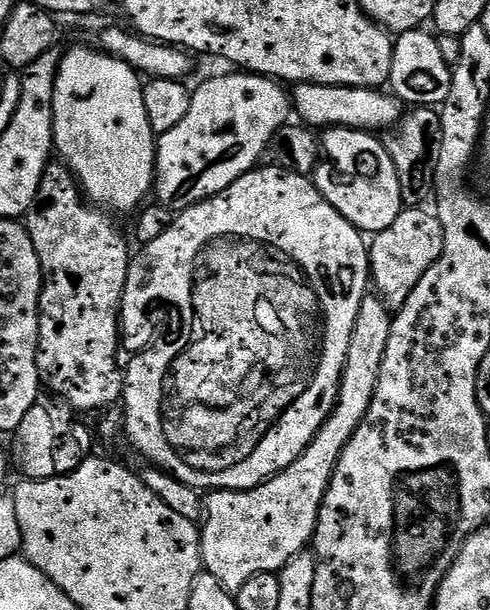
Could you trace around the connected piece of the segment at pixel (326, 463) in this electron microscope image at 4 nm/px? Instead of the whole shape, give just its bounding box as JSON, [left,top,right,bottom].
[199,293,392,591]

